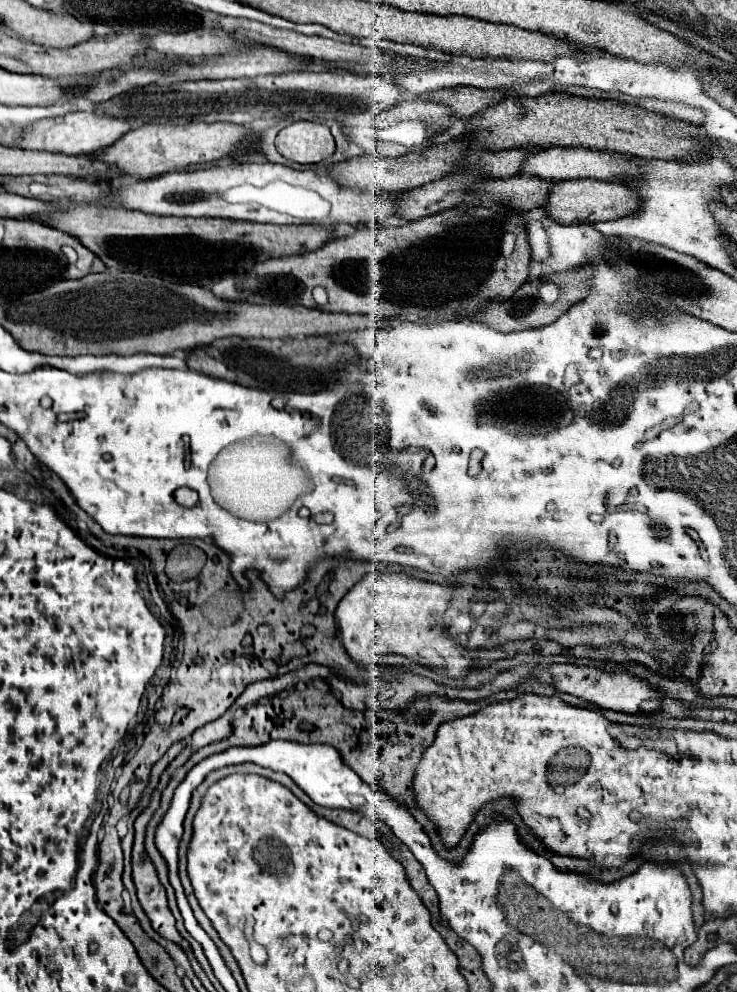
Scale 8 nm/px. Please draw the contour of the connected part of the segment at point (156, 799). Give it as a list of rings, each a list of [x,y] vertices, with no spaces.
[[[162,773],[160,775],[160,783],[156,785],[156,789],[154,789],[154,793],[152,793],[152,797],[150,797],[150,803],[148,803],[148,807],[136,817],[136,821],[134,821],[134,847],[132,847],[132,881],[134,881],[134,885],[136,885],[136,895],[138,895],[138,901],[140,901],[140,905],[142,905],[142,909],[144,909],[144,913],[148,915],[148,919],[150,919],[150,923],[152,923],[152,927],[154,927],[154,931],[158,933],[158,935],[162,935],[164,939],[170,939],[170,941],[174,941],[176,945],[180,945],[180,933],[176,931],[176,921],[174,921],[174,917],[172,917],[172,913],[170,913],[170,909],[168,909],[168,903],[166,903],[166,891],[164,891],[164,887],[160,885],[160,881],[158,881],[158,877],[156,877],[156,871],[154,871],[154,865],[152,865],[152,861],[146,857],[146,853],[144,853],[144,829],[146,829],[146,823],[150,821],[150,817],[152,817],[152,813],[158,809],[158,803],[160,803],[160,793],[162,793],[162,789],[166,787],[166,783],[168,783],[168,779],[170,779],[172,775],[168,775],[168,773]]]

